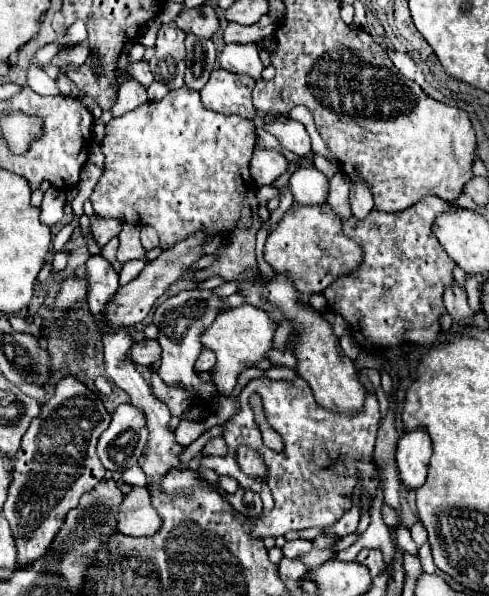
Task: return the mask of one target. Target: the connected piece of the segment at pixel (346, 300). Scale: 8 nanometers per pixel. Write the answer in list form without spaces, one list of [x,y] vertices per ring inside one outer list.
[[[426,196],[412,208],[396,214],[386,214],[380,210],[372,210],[368,214],[368,220],[356,220],[354,216],[344,224],[344,234],[358,242],[364,250],[364,258],[360,266],[348,274],[338,276],[326,290],[326,302],[328,308],[342,314],[344,320],[350,324],[350,332],[354,340],[366,350],[378,350],[382,348],[392,348],[392,346],[402,346],[402,344],[412,344],[418,342],[426,348],[434,346],[438,334],[440,334],[440,318],[446,314],[442,294],[444,288],[454,282],[452,270],[456,268],[456,262],[440,248],[440,242],[436,240],[432,226],[438,214],[444,212],[454,212],[458,206],[450,204],[438,196]]]

